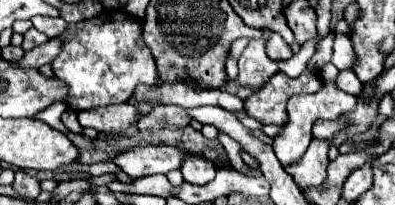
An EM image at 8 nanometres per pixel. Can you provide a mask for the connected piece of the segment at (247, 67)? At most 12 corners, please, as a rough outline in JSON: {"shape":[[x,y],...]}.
{"shape":[[271,32],[253,38],[239,58],[239,82],[261,88],[277,62],[265,54]]}

